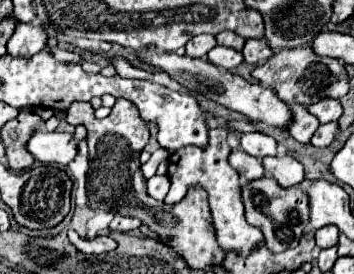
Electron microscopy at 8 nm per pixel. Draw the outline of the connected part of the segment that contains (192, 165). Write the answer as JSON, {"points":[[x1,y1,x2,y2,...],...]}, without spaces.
{"points":[[211,129,209,131,209,147,205,147,205,151,201,151,201,147,181,147,181,151,175,151,169,157,169,167,167,167,171,189,165,197,165,203,175,205,177,201,181,201,185,197,185,193,189,191,191,185,201,185,209,197,209,207,213,213,213,229,215,229,219,247,229,253,249,255,257,245,265,243,265,237,261,235,261,231,257,227,249,225,243,217,239,175,229,165,227,155,229,155,227,129]]}

